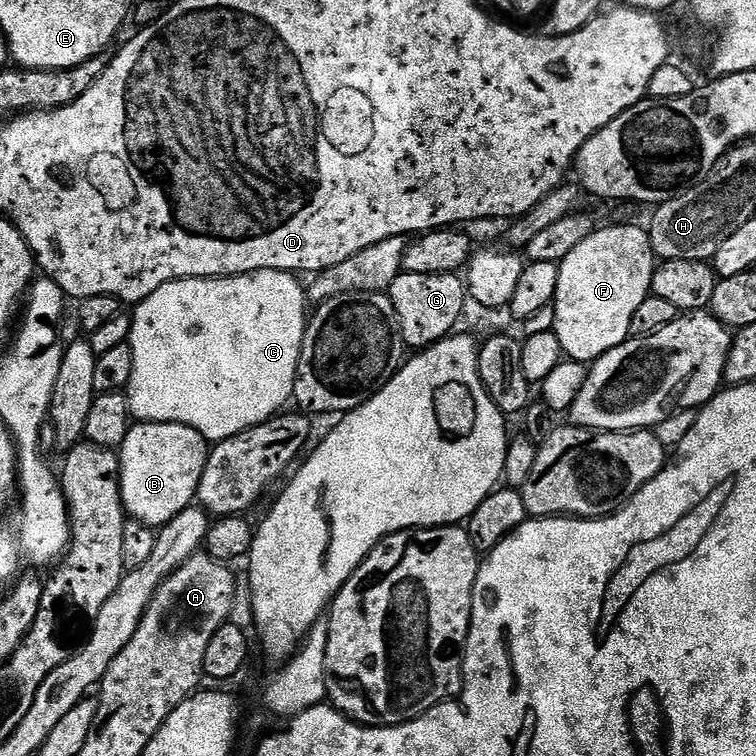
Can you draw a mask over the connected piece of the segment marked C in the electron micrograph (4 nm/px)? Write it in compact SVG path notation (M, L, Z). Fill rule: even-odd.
M258 270L241 276L209 276L206 280L175 280L150 294L145 300L135 305L132 317L132 334L130 343L134 354L134 370L126 389L128 410L131 419L145 424L181 424L198 430L205 440L219 442L234 438L243 432L249 432L254 426L266 421L287 409L292 400L294 382L298 374L298 358L304 341L304 331L310 319L310 301L306 295L305 285L299 284L291 272L282 270Z

